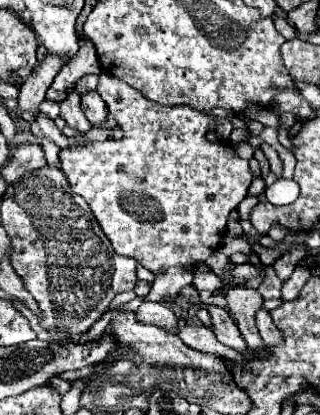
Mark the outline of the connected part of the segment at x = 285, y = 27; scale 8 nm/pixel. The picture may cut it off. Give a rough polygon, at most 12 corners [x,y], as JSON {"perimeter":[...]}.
{"perimeter":[[272,16],[276,28],[288,38],[296,38],[296,28],[280,16]]}

